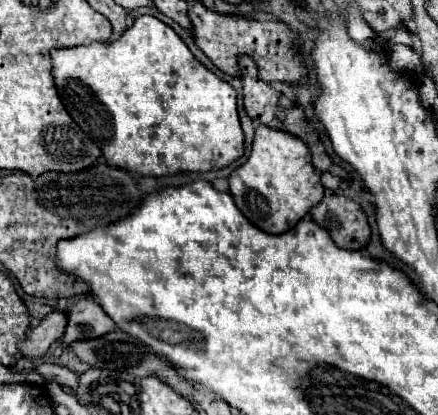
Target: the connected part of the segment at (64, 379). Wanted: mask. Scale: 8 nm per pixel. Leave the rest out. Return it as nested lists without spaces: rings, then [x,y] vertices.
[[[42,362],[36,366],[36,370],[42,374],[42,378],[46,382],[56,382],[60,386],[68,386],[70,392],[76,392],[76,382],[78,382],[78,374],[74,374],[70,368],[66,366],[58,366],[58,364],[50,364],[50,362]]]

